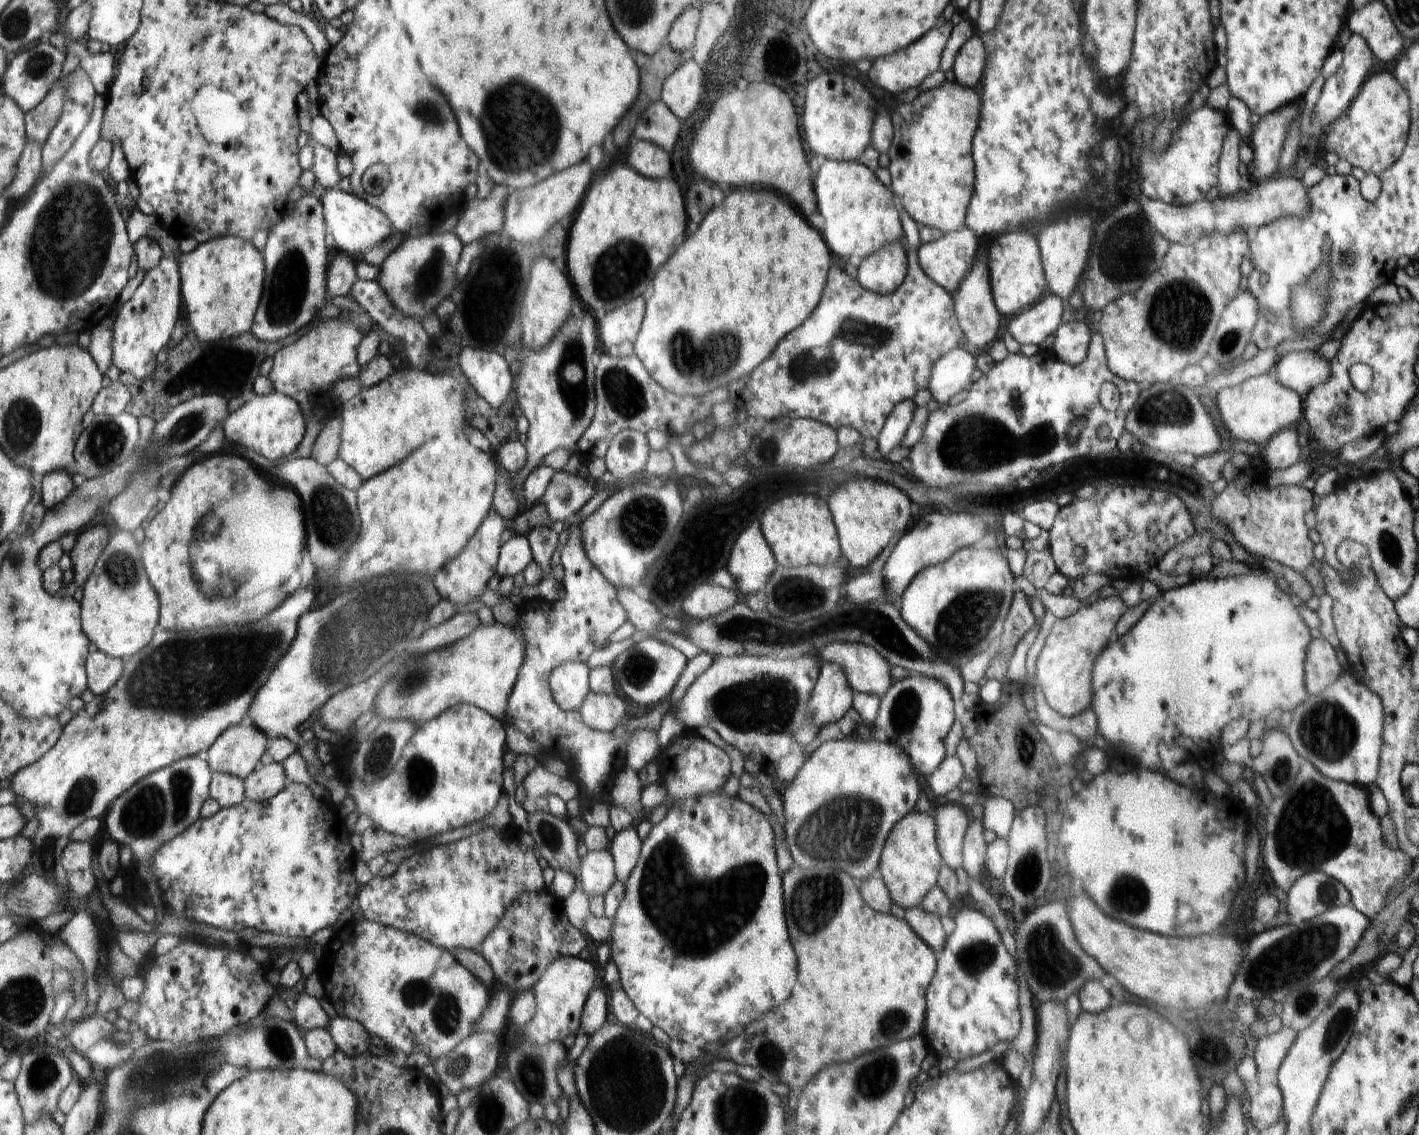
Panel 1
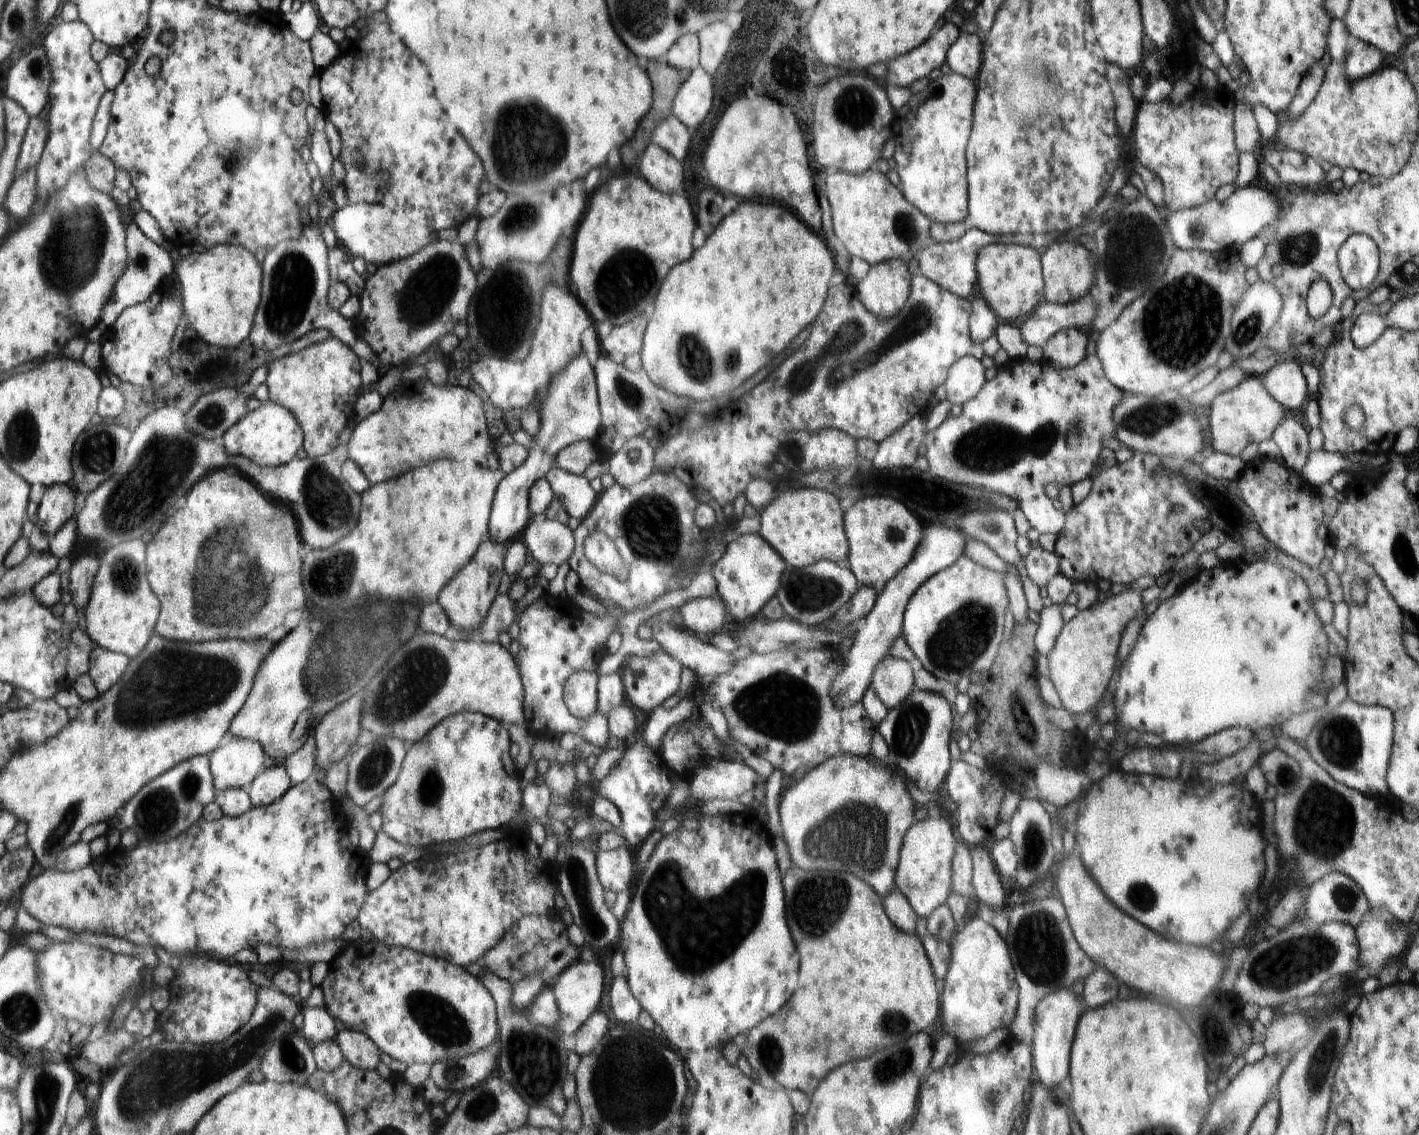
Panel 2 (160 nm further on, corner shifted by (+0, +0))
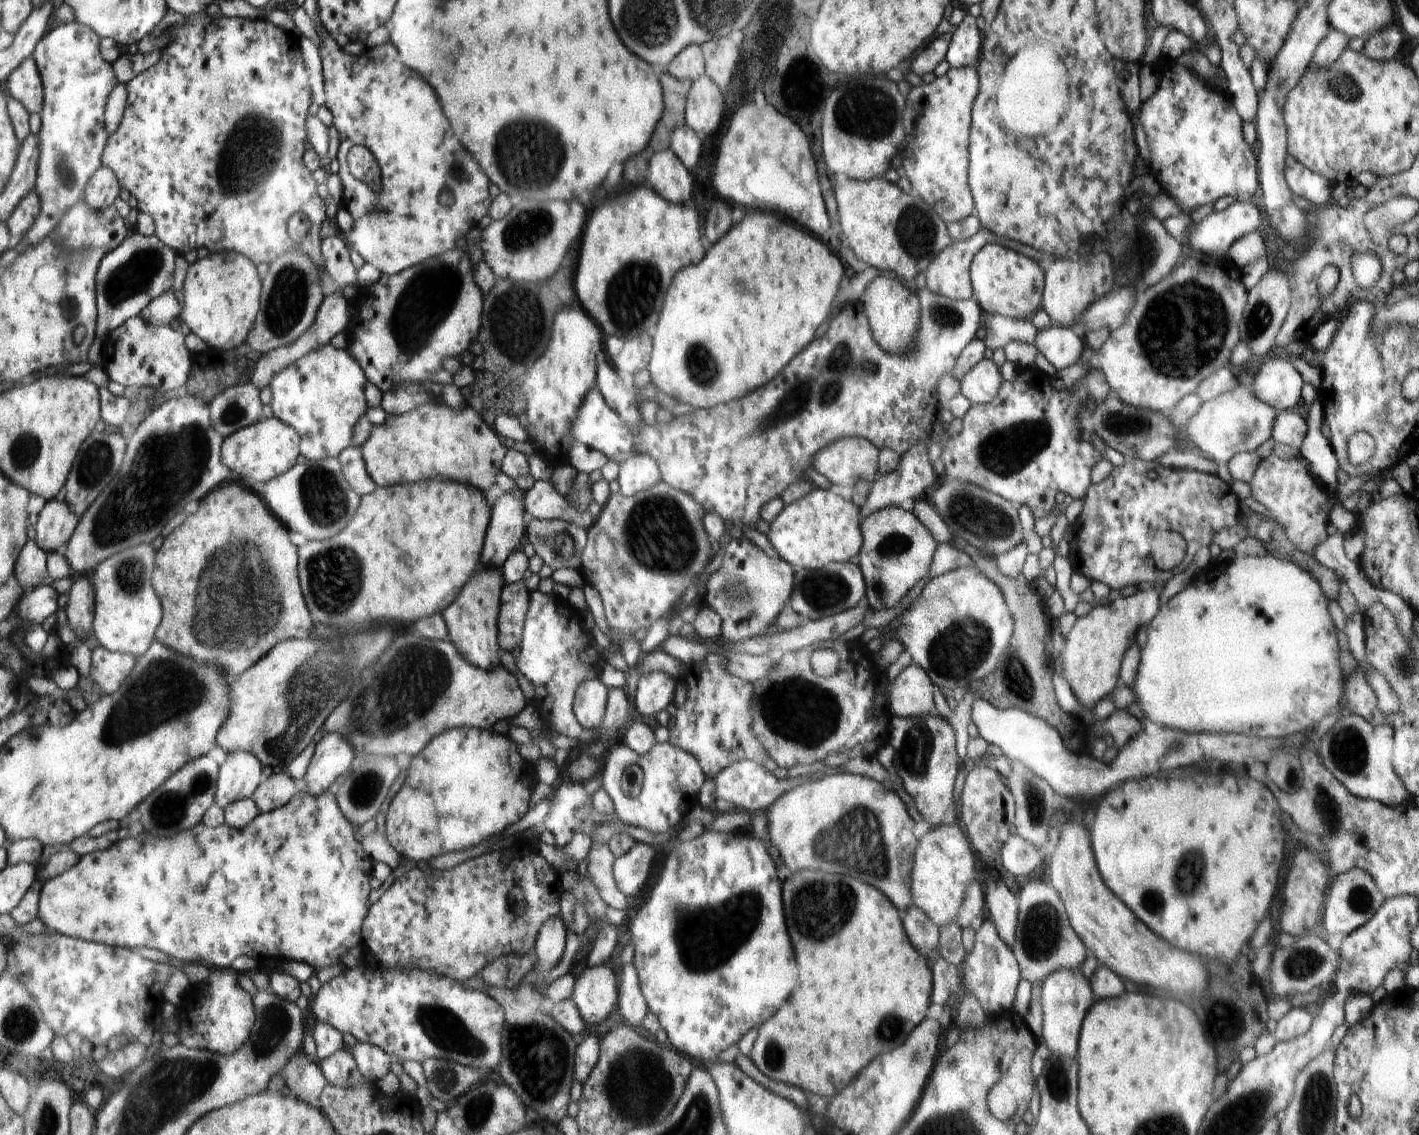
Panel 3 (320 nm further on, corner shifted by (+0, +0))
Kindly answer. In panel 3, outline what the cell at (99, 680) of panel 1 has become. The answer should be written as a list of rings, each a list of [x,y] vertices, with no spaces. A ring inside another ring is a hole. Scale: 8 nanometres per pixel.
[[[100,646],[91,652],[89,676],[102,694],[109,695],[121,687],[124,679],[132,672],[135,656],[118,651],[109,651]]]

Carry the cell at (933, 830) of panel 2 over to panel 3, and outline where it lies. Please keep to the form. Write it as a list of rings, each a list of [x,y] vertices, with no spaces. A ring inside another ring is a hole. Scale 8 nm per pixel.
[[[940,825],[924,829],[922,838],[915,848],[914,864],[911,874],[911,895],[913,904],[937,926],[954,923],[962,906],[965,890],[978,872],[974,867],[974,855],[969,840],[961,825]]]

